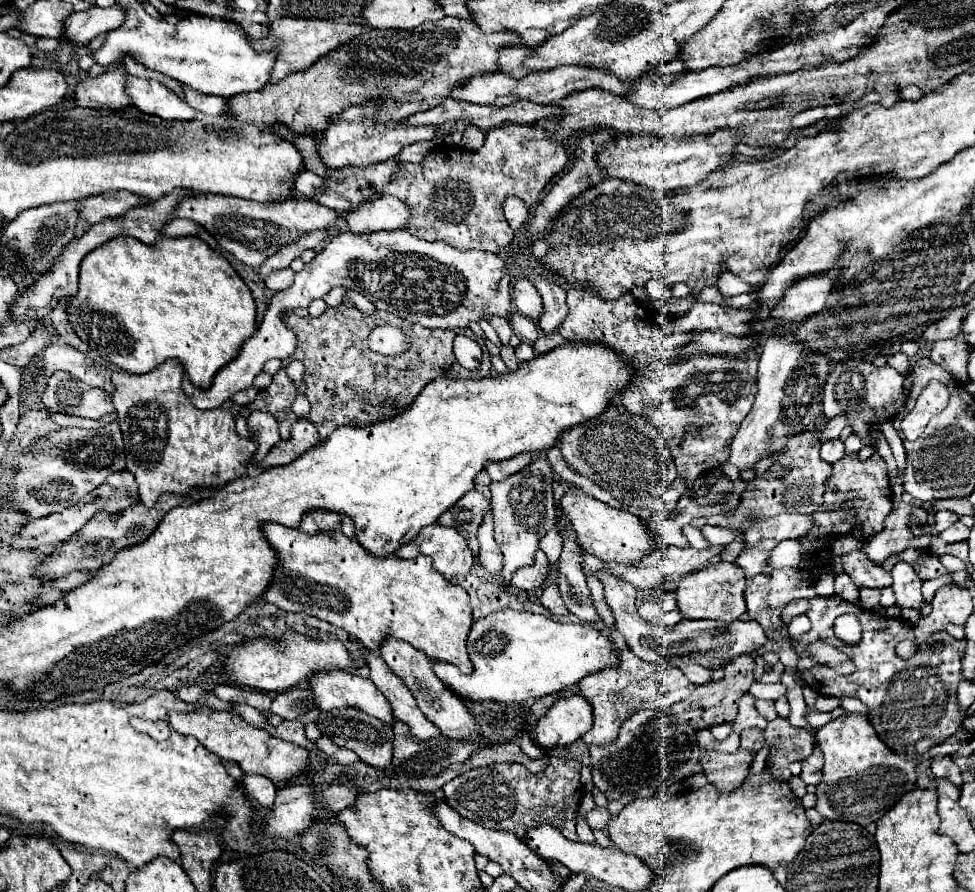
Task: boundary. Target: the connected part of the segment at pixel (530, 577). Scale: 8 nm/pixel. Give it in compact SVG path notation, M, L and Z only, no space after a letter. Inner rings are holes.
M536 555L536 561L532 565L520 567L512 575L512 583L510 585L516 587L516 589L524 589L524 591L538 589L542 585L542 581L546 579L548 569L550 569L550 563L548 563L546 555Z

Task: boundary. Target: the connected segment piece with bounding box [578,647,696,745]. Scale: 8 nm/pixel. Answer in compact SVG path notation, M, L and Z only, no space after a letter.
M628 647L620 651L618 667L610 667L604 671L596 671L590 677L578 683L578 693L592 705L594 709L594 725L588 733L584 733L584 743L588 745L606 745L618 737L618 729L624 719L642 709L670 709L674 703L686 699L696 689L688 677L666 663L646 663L638 659Z

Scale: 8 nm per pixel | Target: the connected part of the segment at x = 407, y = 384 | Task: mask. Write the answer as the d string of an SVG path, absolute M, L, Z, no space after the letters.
M340 305L328 307L320 317L298 317L296 313L288 311L284 319L286 325L296 331L298 347L294 355L282 359L282 365L288 365L294 359L306 365L304 395L312 405L308 419L318 427L320 441L324 441L336 427L342 425L366 427L396 417L398 413L406 411L406 407L410 407L420 391L436 377L480 379L488 377L490 373L490 353L486 351L485 342L469 328L463 330L467 330L469 337L484 349L482 365L474 371L464 369L456 361L452 353L452 341L456 333L452 329L426 329L422 325L414 325L390 315L386 323L400 327L410 339L410 345L408 351L400 357L382 357L368 347L368 335L376 327L376 319L382 319L380 313L364 315L358 309L346 309Z

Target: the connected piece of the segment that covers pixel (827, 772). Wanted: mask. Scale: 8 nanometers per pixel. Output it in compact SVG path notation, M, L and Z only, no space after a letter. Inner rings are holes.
M846 713L832 719L824 727L816 729L816 741L826 759L822 783L838 783L838 779L850 779L850 775L862 775L866 767L878 767L878 763L892 763L892 759L896 759L896 755L878 739L876 731L862 713Z

